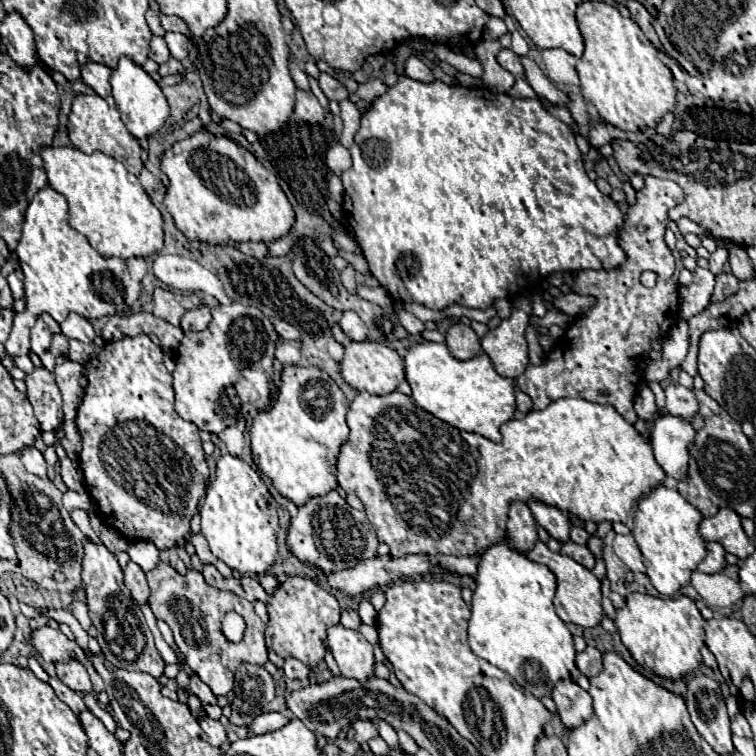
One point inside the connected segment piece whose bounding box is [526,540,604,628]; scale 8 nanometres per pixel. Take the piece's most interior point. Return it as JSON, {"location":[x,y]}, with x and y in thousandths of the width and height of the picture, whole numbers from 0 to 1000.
{"location":[765,790]}

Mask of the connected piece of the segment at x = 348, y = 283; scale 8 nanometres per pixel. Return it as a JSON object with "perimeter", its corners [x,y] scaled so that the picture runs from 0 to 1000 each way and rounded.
{"perimeter":[[[466,349],[452,357],[452,376],[460,381],[460,386],[471,386],[471,354]]]}

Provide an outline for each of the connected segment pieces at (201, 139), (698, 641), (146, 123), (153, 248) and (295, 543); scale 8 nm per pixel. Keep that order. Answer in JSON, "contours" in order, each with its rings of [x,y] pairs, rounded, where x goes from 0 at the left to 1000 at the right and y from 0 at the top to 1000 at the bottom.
{"contours":[[[[275,172],[233,188],[214,206],[214,225],[225,246],[217,262],[235,304],[251,317],[294,320],[360,320],[381,312],[389,275],[373,254],[368,235],[352,225],[325,196]]],[[[831,786],[828,802],[815,807],[812,817],[823,852],[833,860],[844,878],[857,881],[865,892],[886,899],[897,899],[929,878],[926,854],[931,849],[931,817],[921,804],[921,796],[910,788],[868,791],[857,786]]],[[[161,74],[156,87],[151,90],[146,108],[148,108],[148,127],[153,132],[153,143],[177,183],[196,183],[217,164],[225,148],[220,127],[214,124],[212,114],[201,106],[201,101],[188,87],[177,85],[169,74]]],[[[58,193],[56,212],[63,243],[90,267],[90,296],[111,310],[135,339],[198,339],[214,331],[214,283],[198,267],[188,243],[156,212],[135,201],[111,204],[98,193]]],[[[439,648],[431,656],[410,659],[394,672],[394,680],[384,688],[378,701],[378,722],[397,743],[413,746],[434,759],[468,751],[487,738],[497,738],[500,714],[484,680],[468,675],[444,648]]]]}

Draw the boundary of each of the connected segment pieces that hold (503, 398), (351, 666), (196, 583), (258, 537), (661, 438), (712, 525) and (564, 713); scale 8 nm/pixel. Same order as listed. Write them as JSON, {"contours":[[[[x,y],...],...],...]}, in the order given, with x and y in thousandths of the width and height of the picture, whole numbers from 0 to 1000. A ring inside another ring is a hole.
{"contours":[[[[561,452],[540,460],[534,479],[550,537],[608,569],[638,574],[651,585],[664,582],[661,563],[677,556],[683,545],[683,505],[661,497],[646,468],[627,471],[624,476],[603,476],[590,455]]],[[[442,825],[434,831],[434,857],[442,865],[452,894],[481,902],[495,892],[492,852],[474,833]]],[[[209,743],[204,754],[193,757],[198,775],[198,804],[206,817],[217,820],[230,839],[233,854],[243,865],[246,878],[265,894],[270,905],[278,907],[283,921],[294,923],[310,910],[310,889],[317,878],[349,878],[354,873],[349,852],[349,823],[339,815],[333,799],[323,791],[315,791],[307,783],[296,783],[272,772],[270,762],[262,754],[249,751],[246,759],[235,759],[225,746]],[[299,810],[315,810],[325,820],[325,847],[307,852],[296,844],[291,823]]],[[[296,601],[286,611],[286,632],[272,646],[272,659],[265,672],[267,706],[278,720],[280,733],[317,759],[349,759],[365,741],[365,701],[368,680],[365,661],[357,656],[344,624],[323,608]]],[[[886,545],[873,548],[865,556],[860,585],[868,611],[889,632],[905,632],[913,606],[913,590],[918,587],[921,569],[913,556],[899,556]]],[[[955,672],[947,683],[926,690],[926,709],[937,717],[950,717],[960,730],[987,741],[997,730],[997,720],[979,693],[979,683],[968,672]]],[[[757,899],[735,902],[735,907],[730,913],[730,926],[735,929],[741,952],[746,955],[746,960],[751,966],[772,958],[786,942],[786,939],[780,939],[780,934],[783,934],[780,918]]]]}

